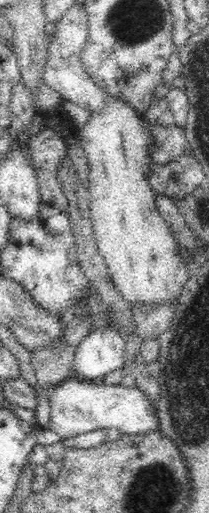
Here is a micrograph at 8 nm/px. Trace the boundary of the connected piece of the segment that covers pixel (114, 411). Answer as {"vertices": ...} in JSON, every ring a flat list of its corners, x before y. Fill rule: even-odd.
{"vertices":[[76,377,64,380,47,390,51,408,49,429,62,439,102,429,117,429,122,435,146,435,160,429,157,407,135,386,105,385,101,381]]}

